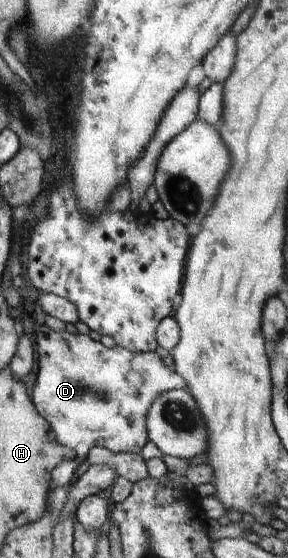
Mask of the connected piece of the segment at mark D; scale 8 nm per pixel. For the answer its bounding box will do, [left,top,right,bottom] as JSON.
[33,326,187,487]

